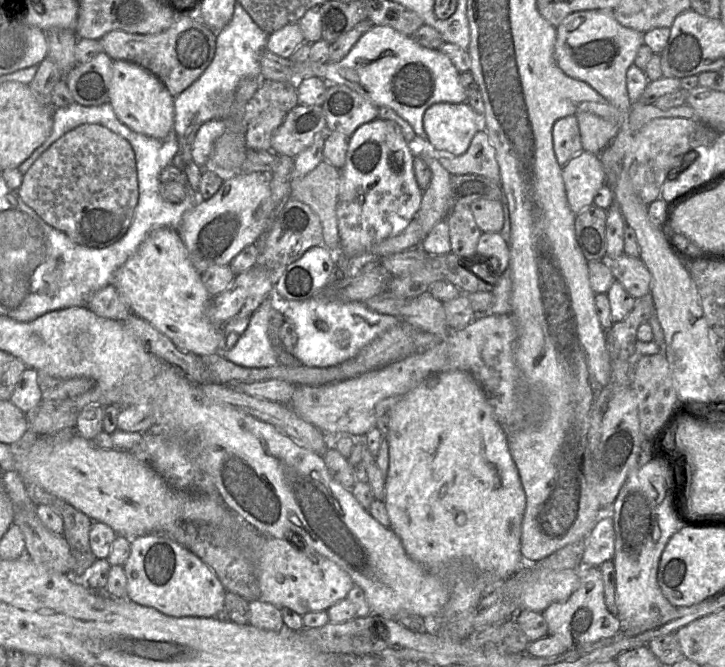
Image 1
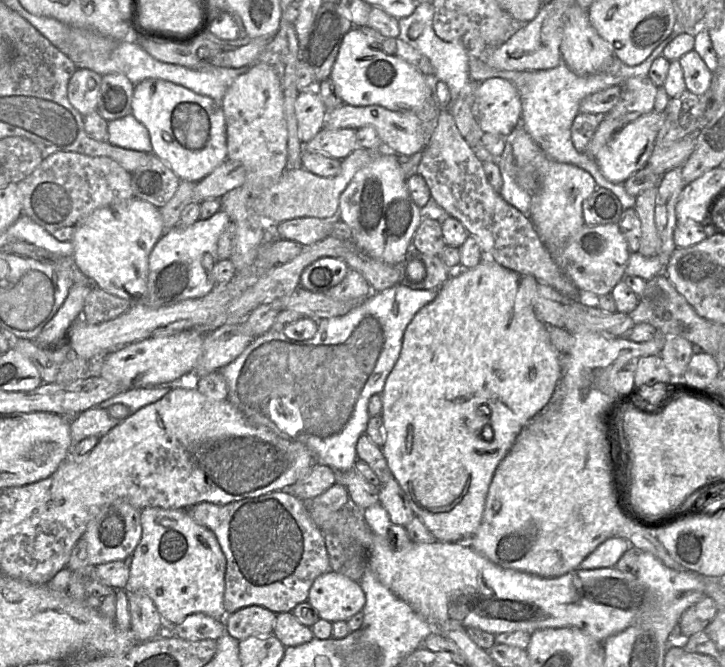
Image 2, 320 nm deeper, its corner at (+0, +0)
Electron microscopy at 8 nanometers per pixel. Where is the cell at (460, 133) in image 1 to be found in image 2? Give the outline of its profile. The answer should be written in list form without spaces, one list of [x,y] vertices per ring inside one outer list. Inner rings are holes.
[[[488,78],[476,86],[473,112],[483,133],[511,137],[521,124],[520,94],[510,80]]]

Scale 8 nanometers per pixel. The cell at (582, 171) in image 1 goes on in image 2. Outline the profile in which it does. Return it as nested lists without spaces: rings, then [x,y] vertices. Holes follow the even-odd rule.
[[[655,110],[642,115],[636,120],[624,125],[623,128],[599,150],[594,159],[607,180],[623,184],[630,176],[647,165],[663,119],[663,112]]]

